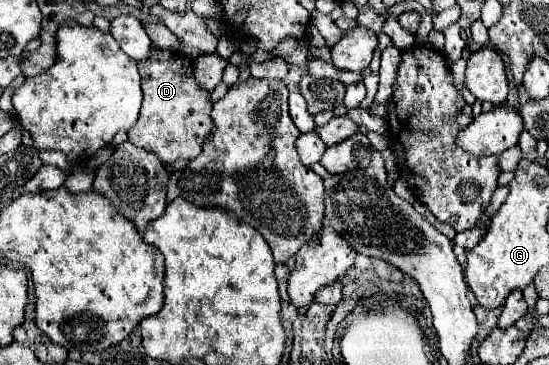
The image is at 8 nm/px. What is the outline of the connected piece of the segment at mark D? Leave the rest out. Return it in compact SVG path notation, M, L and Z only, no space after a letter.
M151 48L147 60L139 62L143 106L137 124L127 132L127 140L147 152L155 152L161 162L179 158L193 160L201 154L201 146L213 128L211 92L199 86L193 74L193 60L175 52Z

